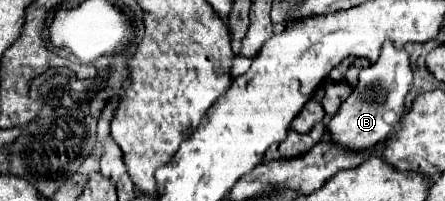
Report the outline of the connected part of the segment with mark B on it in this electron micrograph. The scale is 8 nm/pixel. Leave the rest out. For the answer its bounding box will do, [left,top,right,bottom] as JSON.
[329,42,413,150]

